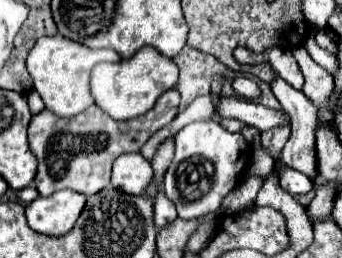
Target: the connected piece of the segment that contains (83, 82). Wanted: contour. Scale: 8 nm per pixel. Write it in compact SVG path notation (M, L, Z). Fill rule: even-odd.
M63 35L39 37L35 47L27 57L27 69L33 77L33 89L45 101L45 107L59 117L75 117L95 103L89 91L91 69L101 61L121 61L113 49L89 49L77 41L71 41Z

